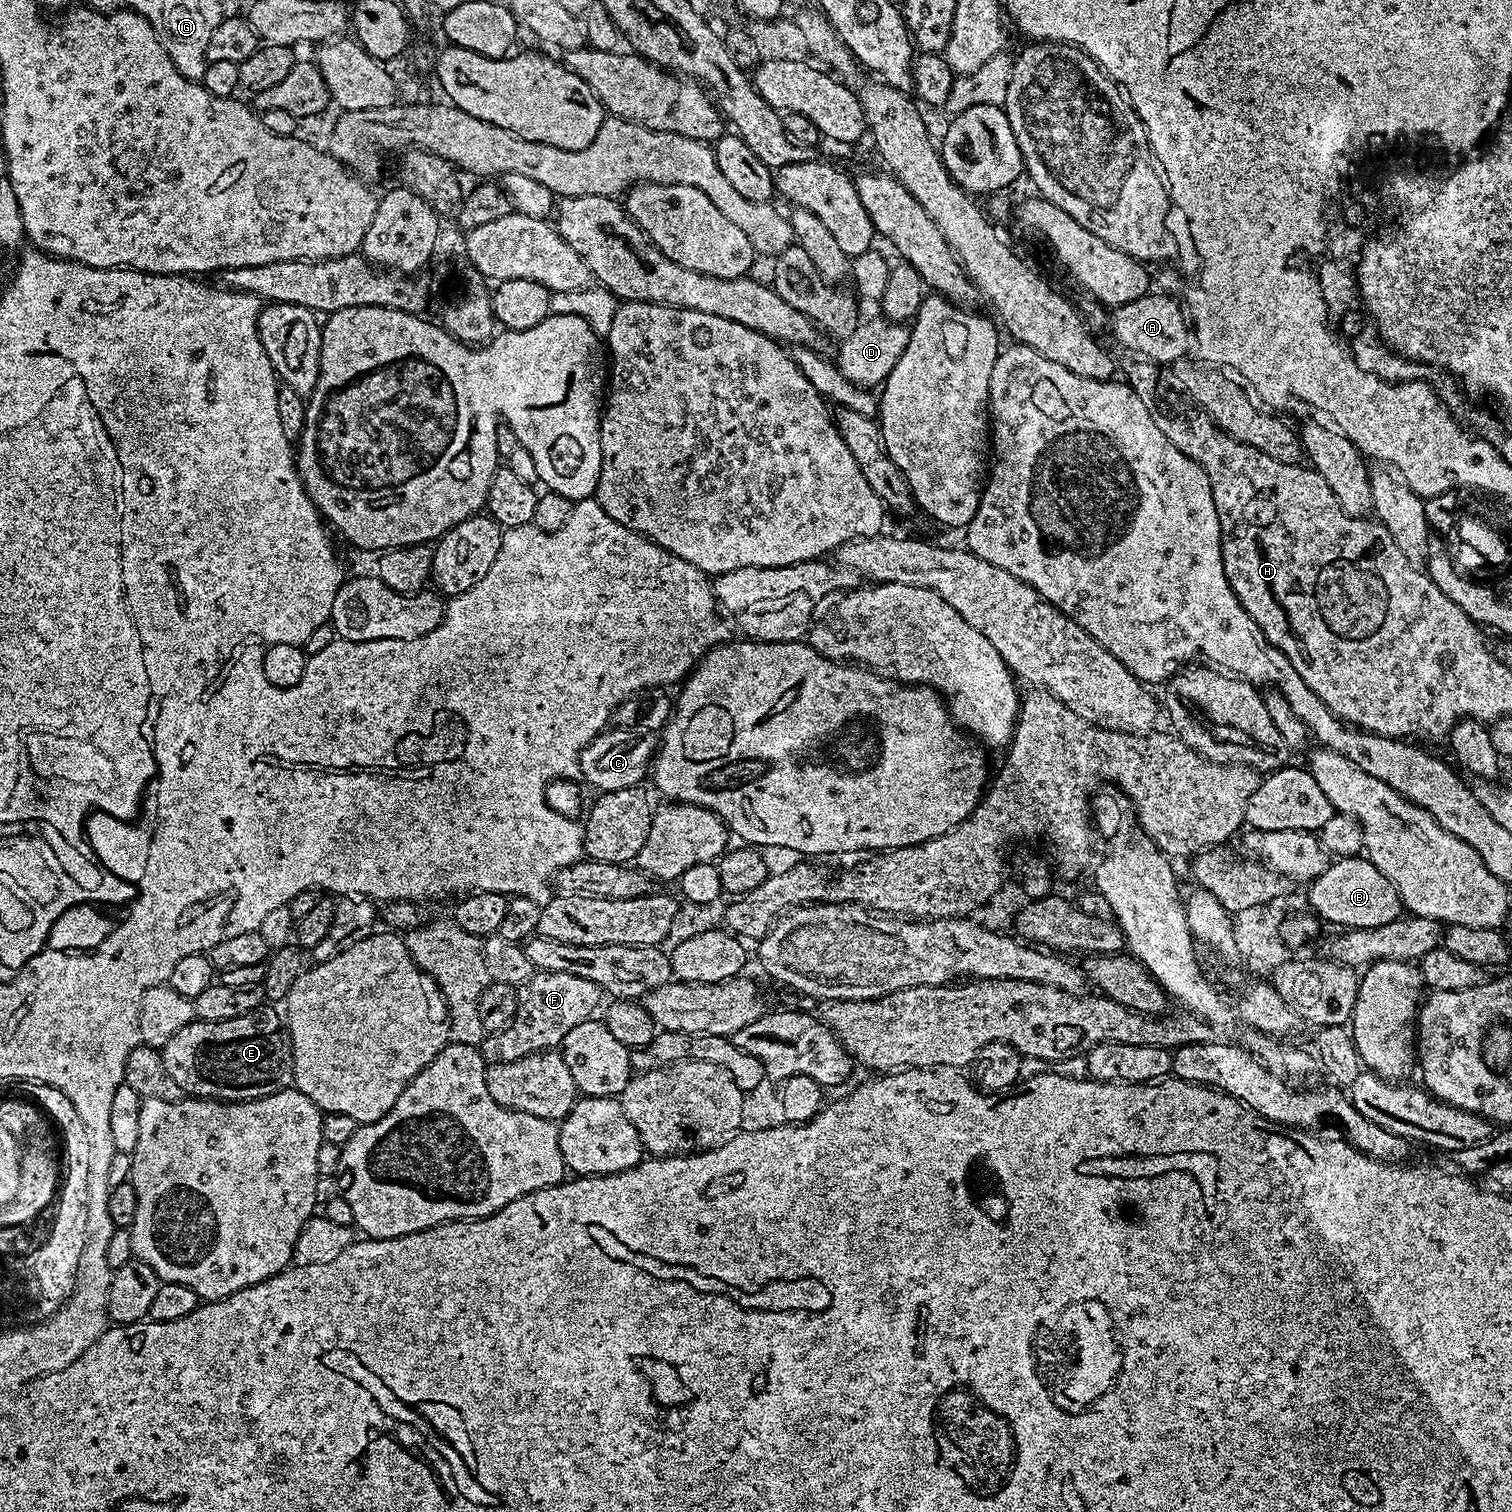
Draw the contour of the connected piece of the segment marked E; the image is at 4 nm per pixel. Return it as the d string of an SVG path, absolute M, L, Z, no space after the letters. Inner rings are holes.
M261 1006L250 1010L250 1014L242 1014L242 1018L230 1018L230 1022L206 1022L197 1019L190 1021L160 1049L165 1077L171 1083L173 1080L184 1091L181 1093L185 1097L201 1100L257 1100L293 1087L290 1041L281 1013L279 1016L275 1010L277 1009L272 1006Z

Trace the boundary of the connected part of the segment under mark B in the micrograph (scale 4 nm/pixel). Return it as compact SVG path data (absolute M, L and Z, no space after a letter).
M1360 854L1335 859L1329 863L1326 871L1317 880L1311 881L1309 888L1312 888L1308 892L1308 900L1313 908L1311 911L1317 917L1325 916L1332 924L1344 924L1340 926L1348 930L1382 926L1386 922L1394 922L1402 914L1402 903L1399 893L1396 892L1396 885L1386 879L1368 859Z

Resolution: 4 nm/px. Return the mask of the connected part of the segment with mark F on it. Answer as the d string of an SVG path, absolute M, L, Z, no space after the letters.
M533 971L530 982L517 988L518 1010L516 1017L501 1032L489 1032L478 1046L485 1065L503 1060L526 1058L526 1054L556 1050L563 1045L566 1034L582 1022L593 1019L601 1007L600 987L590 978L578 978L578 974Z

